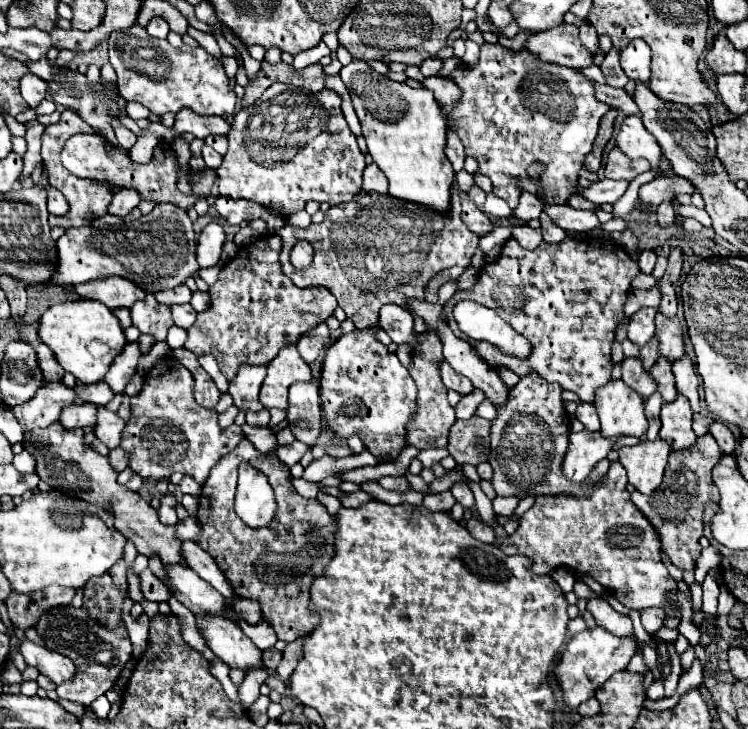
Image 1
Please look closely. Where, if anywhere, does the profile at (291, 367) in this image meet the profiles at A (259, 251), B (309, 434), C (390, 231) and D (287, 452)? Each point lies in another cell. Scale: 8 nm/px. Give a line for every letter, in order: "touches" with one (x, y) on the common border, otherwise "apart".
A: touches (279, 351)
B: touches (291, 385)
C: apart
D: apart

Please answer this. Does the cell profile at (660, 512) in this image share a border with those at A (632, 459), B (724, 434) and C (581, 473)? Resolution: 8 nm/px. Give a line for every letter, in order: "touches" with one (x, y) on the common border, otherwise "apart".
A: touches (660, 482)
B: touches (716, 441)
C: apart

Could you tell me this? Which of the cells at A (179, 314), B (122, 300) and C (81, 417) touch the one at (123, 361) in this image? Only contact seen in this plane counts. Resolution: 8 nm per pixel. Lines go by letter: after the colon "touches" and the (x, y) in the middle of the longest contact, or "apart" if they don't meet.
A: apart
B: apart
C: apart

